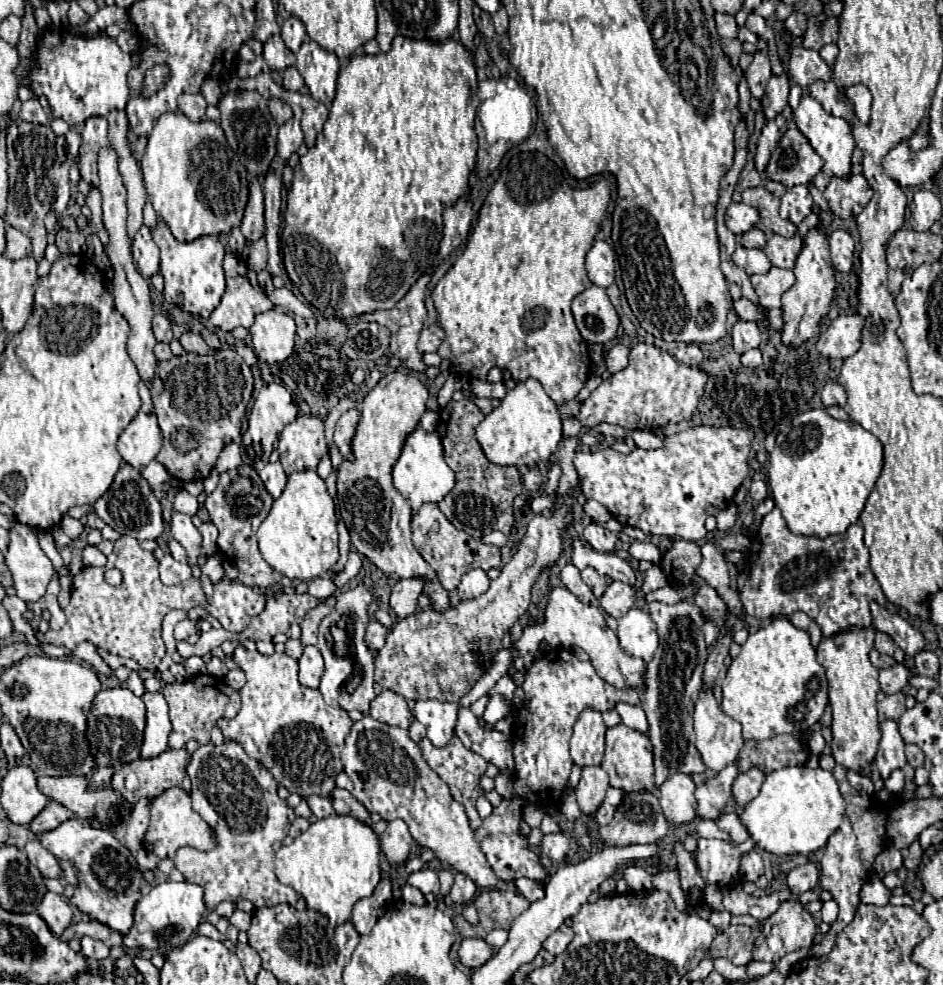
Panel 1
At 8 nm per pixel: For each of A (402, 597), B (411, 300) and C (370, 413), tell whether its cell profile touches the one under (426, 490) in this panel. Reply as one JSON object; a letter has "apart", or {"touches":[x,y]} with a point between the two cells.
{"A":"apart","B":"apart","C":{"touches":[391,472]}}

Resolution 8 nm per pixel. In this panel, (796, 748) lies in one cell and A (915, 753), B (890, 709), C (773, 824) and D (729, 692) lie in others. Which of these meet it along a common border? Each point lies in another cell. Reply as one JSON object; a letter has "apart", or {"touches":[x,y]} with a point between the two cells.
{"A":"apart","B":"apart","C":{"touches":[785,766]},"D":{"touches":[774,736]}}

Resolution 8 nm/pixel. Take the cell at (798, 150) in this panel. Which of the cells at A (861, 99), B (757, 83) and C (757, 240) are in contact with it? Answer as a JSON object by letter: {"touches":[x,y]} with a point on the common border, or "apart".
{"A":"apart","B":"apart","C":"apart"}

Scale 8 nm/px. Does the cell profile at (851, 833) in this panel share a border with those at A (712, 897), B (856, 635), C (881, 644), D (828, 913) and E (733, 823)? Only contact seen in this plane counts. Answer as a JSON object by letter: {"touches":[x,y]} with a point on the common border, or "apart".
{"A":"apart","B":{"touches":[842,766]},"C":"apart","D":{"touches":[838,910]},"E":"apart"}

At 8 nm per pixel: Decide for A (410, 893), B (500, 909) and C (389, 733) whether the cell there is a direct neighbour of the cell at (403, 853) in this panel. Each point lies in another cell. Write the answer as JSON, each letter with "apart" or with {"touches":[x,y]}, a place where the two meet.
{"A":"apart","B":"apart","C":{"touches":[407,828]}}

